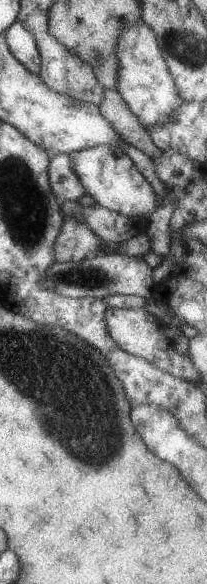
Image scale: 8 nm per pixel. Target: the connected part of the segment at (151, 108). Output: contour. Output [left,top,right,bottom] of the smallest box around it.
[116,21,184,129]

